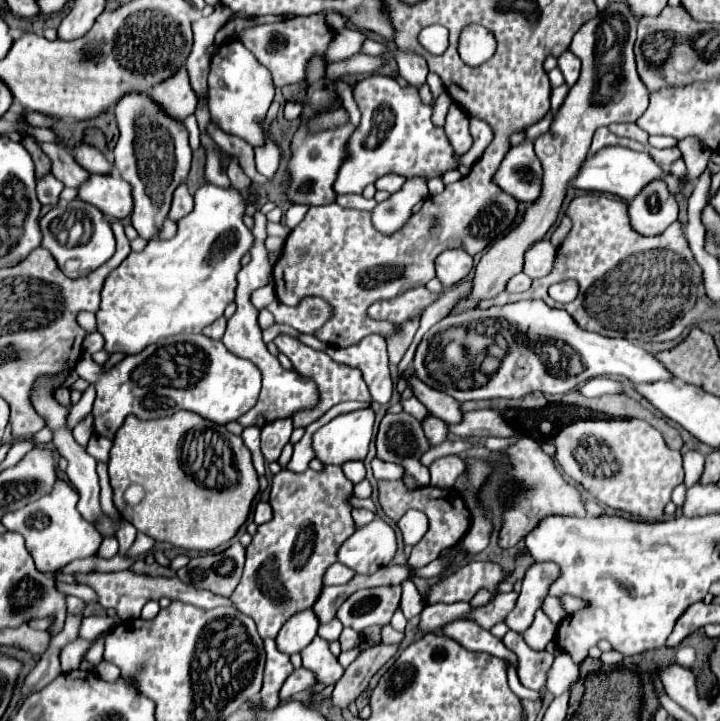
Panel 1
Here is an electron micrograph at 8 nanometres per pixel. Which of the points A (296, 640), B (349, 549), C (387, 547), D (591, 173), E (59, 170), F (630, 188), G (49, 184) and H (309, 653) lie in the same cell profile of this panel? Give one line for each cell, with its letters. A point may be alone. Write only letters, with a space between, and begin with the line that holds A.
A
B C
D F
E
G
H

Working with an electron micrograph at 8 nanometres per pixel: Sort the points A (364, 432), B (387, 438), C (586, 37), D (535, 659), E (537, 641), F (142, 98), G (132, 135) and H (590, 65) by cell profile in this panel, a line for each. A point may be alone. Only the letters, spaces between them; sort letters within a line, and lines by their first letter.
A
B
C H
D
E
F G

